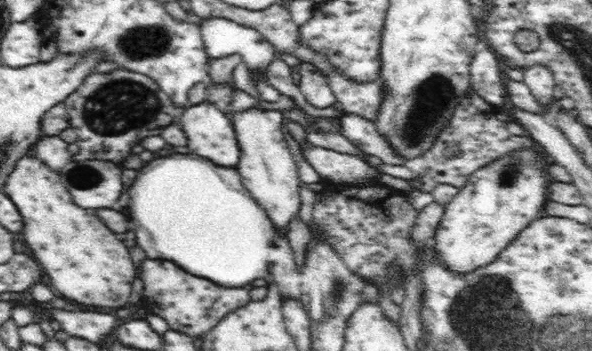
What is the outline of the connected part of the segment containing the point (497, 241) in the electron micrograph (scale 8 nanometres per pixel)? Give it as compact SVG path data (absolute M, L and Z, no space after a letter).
M510 151L510 154L494 159L469 175L462 189L445 205L433 238L437 244L435 251L439 255L439 263L445 265L447 271L455 275L468 275L471 271L488 267L520 235L524 227L538 217L538 211L548 200L548 177L544 173L540 155L540 151Z

